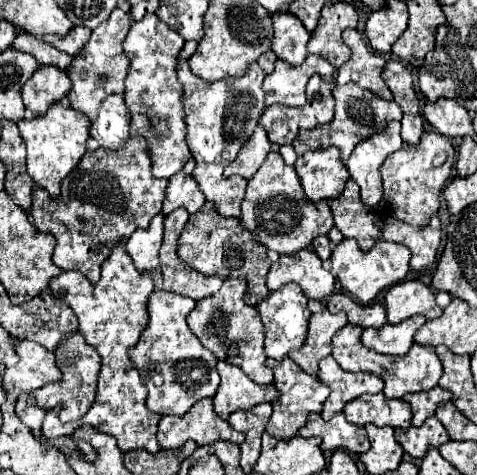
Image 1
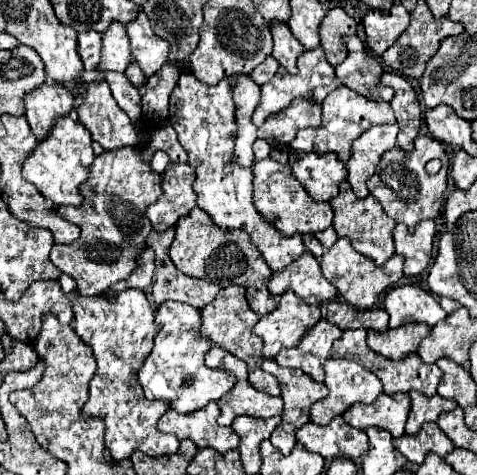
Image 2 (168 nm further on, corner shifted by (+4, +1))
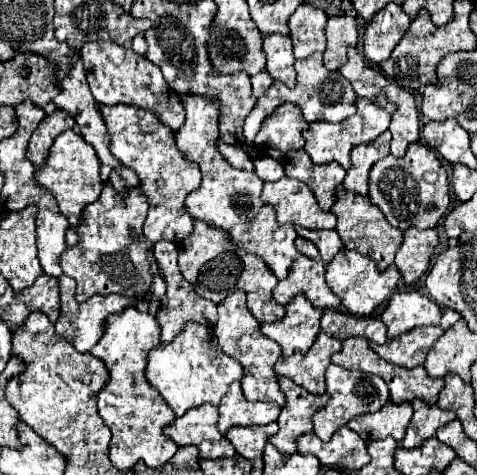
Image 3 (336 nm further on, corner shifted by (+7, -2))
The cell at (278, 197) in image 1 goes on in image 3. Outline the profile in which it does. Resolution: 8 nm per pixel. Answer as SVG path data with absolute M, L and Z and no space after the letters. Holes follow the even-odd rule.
M281 178L263 186L263 202L271 204L277 212L277 222L299 224L305 228L335 228L337 218L331 212L323 212L309 190L309 186Z

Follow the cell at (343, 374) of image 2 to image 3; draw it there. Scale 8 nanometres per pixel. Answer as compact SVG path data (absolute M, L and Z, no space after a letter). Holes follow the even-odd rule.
M329 364L327 368L327 392L329 392L329 402L313 416L313 424L315 424L315 434L329 442L329 438L341 428L345 426L349 420L361 416L361 414L373 414L377 410L383 408L383 404L389 400L389 388L387 384L375 376L375 374L367 374L361 370L347 370L341 368L337 364Z

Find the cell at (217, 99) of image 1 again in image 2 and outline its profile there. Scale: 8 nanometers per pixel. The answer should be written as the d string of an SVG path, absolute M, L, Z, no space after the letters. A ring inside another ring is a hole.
M182 73L174 91L170 93L170 115L168 121L178 133L178 141L188 153L188 163L196 171L196 203L206 211L212 221L224 229L246 231L262 253L264 261L272 271L280 271L298 259L306 249L300 235L284 237L272 225L268 225L252 205L252 171L234 167L232 151L236 141L236 105L232 99L234 87L228 79L222 79L218 85L204 85L192 73Z

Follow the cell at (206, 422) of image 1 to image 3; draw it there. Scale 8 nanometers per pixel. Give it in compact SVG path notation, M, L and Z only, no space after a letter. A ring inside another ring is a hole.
M205 404L189 410L185 416L177 418L171 426L165 428L165 434L177 442L177 446L197 446L199 458L221 458L221 456L235 456L233 444L219 434L215 428L217 424L217 406Z

